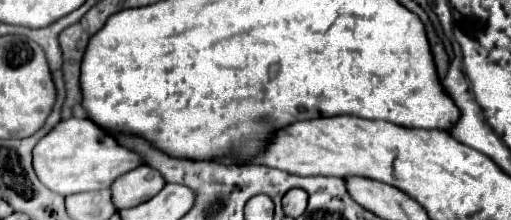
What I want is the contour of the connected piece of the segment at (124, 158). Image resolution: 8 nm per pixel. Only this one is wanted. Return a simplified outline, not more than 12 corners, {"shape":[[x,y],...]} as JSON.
{"shape":[[64,119],[34,147],[60,195],[108,189],[144,159],[90,119]]}

